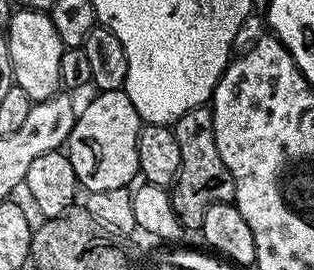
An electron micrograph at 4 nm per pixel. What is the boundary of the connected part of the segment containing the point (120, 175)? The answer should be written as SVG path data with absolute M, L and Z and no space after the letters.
M126 90L101 91L92 96L76 114L75 124L65 144L76 184L82 190L84 187L87 193L130 188L139 175L137 141L141 120L137 109L133 109L133 101L129 101Z

